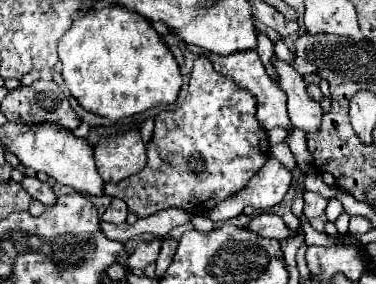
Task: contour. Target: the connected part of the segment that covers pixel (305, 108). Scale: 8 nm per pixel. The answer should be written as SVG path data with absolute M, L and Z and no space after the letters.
M277 56L271 58L277 74L277 86L287 94L287 108L291 124L301 128L303 132L315 132L321 124L323 110L317 100L313 100L307 92L305 78L287 62L279 60Z

